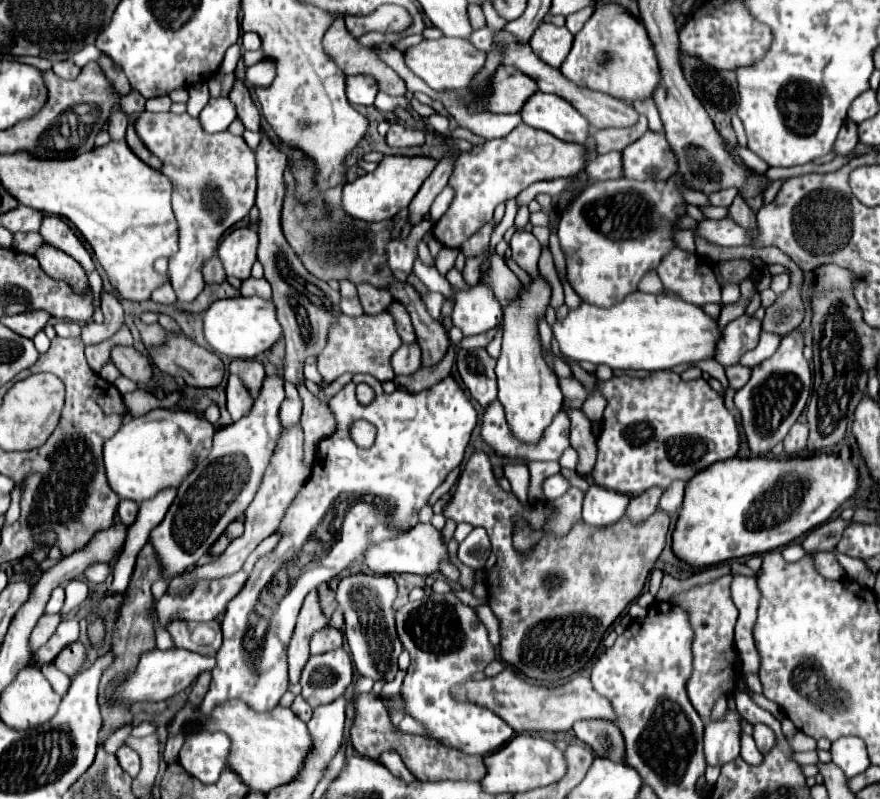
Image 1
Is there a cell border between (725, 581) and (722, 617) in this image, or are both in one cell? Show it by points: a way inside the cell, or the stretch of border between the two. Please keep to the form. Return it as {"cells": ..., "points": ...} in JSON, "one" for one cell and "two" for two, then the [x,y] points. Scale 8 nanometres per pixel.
{"cells":"one","points":[[722,599]]}

